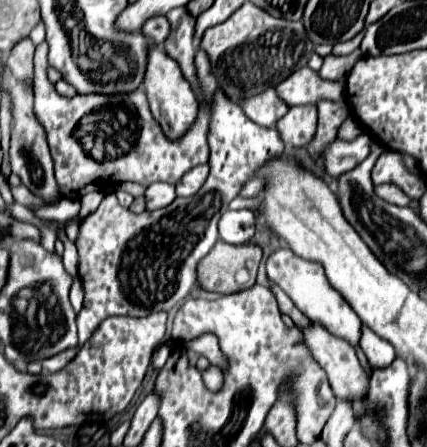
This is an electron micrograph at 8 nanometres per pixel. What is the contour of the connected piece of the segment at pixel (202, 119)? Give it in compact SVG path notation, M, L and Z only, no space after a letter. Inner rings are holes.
M41 42L35 48L33 62L35 62L35 78L33 78L35 114L47 132L47 142L49 142L51 158L55 164L55 180L57 180L57 186L59 186L59 192L63 198L79 200L91 190L105 190L113 184L121 184L127 180L139 182L143 186L149 186L153 182L175 184L191 168L195 168L199 164L207 164L207 158L209 158L207 126L209 126L209 118L211 118L211 94L215 94L217 82L209 74L209 68L207 68L209 58L205 52L199 50L195 54L195 70L197 70L199 88L203 90L205 102L199 102L199 114L197 114L195 122L177 140L167 140L161 126L151 116L145 92L141 88L133 90L131 94L75 94L75 98L65 98L65 96L59 96L55 92L53 84L47 80L47 42ZM101 108L105 108L105 110L121 108L123 110L123 112L119 112L121 116L115 118L115 124L117 124L115 128L119 128L117 134L121 134L121 144L117 146L117 154L113 158L107 156L101 162L97 162L83 150L79 140L73 136L73 130L83 116L91 114L93 110L101 110Z

